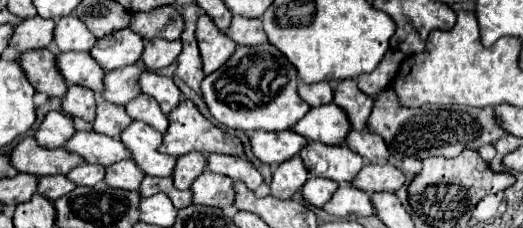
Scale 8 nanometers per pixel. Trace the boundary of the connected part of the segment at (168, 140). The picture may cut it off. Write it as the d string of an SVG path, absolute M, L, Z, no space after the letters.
M182 100L182 102L168 114L168 122L170 122L170 126L168 126L168 130L164 132L162 146L158 148L158 150L164 152L164 154L176 156L176 158L182 156L184 152L192 152L192 150L198 150L198 152L202 152L202 154L212 154L212 152L220 152L220 150L234 150L236 156L242 156L242 154L244 154L242 142L240 142L234 134L230 134L230 132L226 132L226 130L214 126L210 120L206 120L206 118L198 112L198 108L194 106L192 100Z

